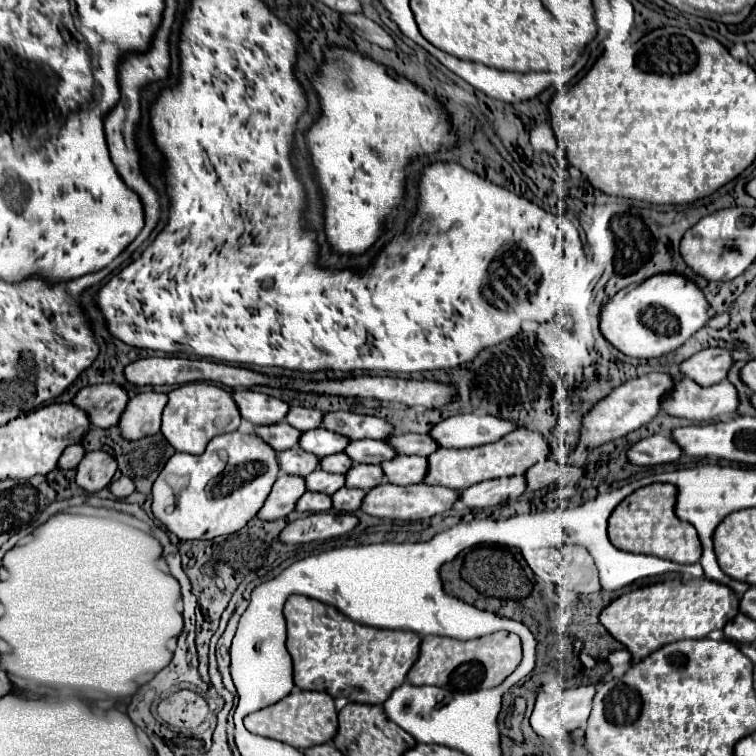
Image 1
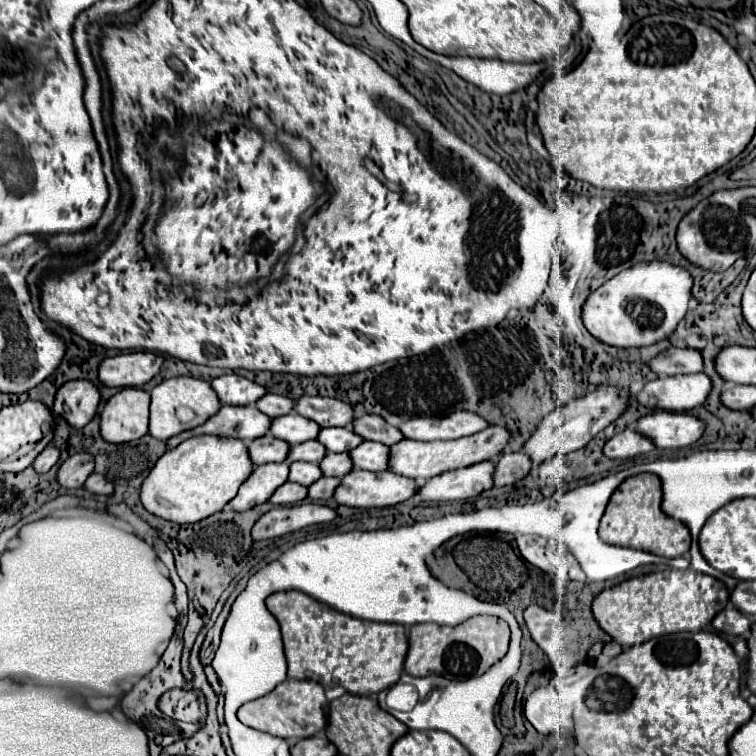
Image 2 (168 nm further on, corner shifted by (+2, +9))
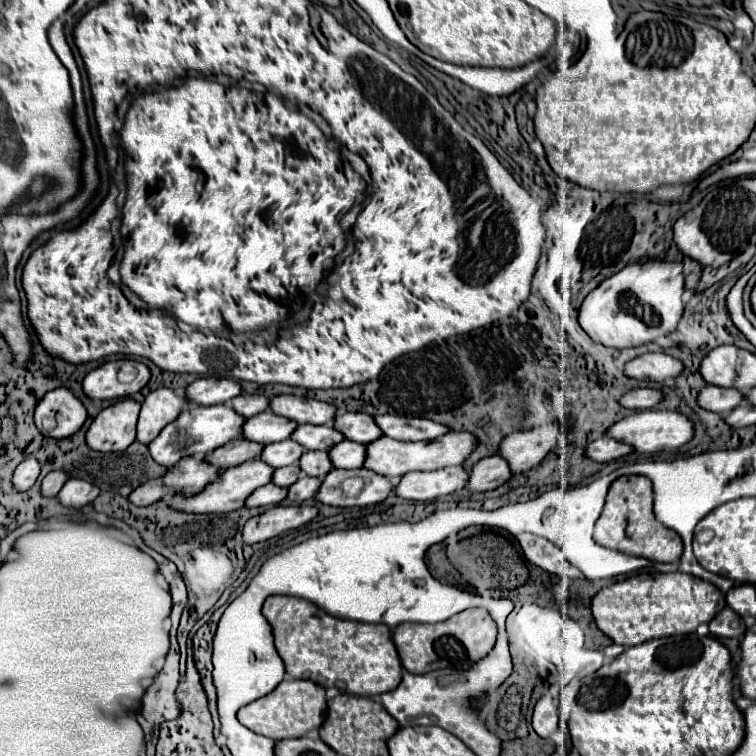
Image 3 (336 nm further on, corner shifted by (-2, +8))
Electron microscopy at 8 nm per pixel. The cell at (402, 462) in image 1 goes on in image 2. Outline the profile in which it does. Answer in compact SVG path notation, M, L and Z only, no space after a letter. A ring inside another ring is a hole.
M363 442L355 452L351 452L355 468L369 472L383 472L391 466L391 448L379 442Z

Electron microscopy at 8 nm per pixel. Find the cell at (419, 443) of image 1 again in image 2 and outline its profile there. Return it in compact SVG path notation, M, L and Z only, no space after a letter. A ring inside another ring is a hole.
M369 414L369 416L363 416L363 418L355 418L353 430L355 430L359 436L363 436L365 440L383 442L383 444L387 444L387 446L397 444L397 442L401 442L401 440L405 438L399 428L387 424L381 416L375 416L375 414Z

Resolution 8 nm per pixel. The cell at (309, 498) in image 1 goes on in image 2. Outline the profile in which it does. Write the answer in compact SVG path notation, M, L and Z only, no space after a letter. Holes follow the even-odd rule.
M287 482L283 484L283 488L279 488L279 492L275 492L275 498L271 498L273 504L299 504L303 500L307 500L309 492L307 486L295 484L295 482Z

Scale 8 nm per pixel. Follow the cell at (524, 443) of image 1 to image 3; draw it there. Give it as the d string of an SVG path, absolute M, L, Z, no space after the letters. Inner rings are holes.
M445 433L433 441L417 441L417 443L379 437L365 445L363 467L379 475L385 475L387 479L399 479L407 471L435 471L449 465L461 465L469 457L469 453L475 449L475 445L477 445L477 439L471 433Z

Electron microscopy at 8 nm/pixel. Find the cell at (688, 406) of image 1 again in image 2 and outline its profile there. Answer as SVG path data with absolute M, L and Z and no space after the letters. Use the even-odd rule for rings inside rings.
M703 372L661 376L643 386L637 394L637 402L649 410L685 412L703 406L711 394L711 388L711 378Z

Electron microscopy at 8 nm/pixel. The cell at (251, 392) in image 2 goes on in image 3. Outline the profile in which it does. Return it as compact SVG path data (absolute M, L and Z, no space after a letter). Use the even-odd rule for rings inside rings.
M201 377L187 385L185 399L195 405L219 405L231 401L241 393L239 383L231 379L215 379L215 377Z

